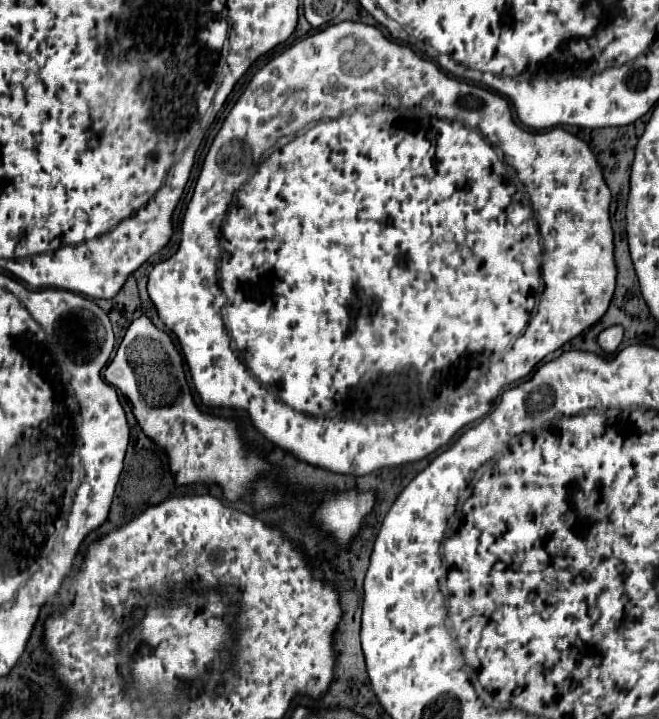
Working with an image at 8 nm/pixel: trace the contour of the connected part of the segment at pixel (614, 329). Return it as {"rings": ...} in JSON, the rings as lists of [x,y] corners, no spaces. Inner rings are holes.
{"rings":[[[612,325],[598,335],[598,343],[600,343],[602,351],[610,355],[618,349],[618,345],[622,343],[622,337],[624,337],[624,327],[622,325]]]}

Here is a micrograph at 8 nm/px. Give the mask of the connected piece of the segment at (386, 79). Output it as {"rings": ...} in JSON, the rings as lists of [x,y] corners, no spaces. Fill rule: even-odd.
{"rings":[[[342,21],[342,23],[330,25],[330,27],[326,27],[326,29],[318,31],[318,33],[314,33],[314,35],[308,35],[306,39],[298,41],[296,45],[292,45],[290,49],[286,49],[284,53],[280,53],[278,57],[274,57],[270,63],[266,63],[266,65],[252,77],[252,81],[248,83],[246,91],[244,91],[242,97],[236,101],[236,105],[232,107],[230,115],[226,117],[222,129],[218,131],[216,139],[212,141],[212,147],[210,147],[208,155],[206,155],[206,159],[204,159],[204,163],[202,163],[202,171],[200,171],[198,183],[196,183],[196,187],[194,187],[194,195],[192,195],[192,199],[190,199],[190,203],[188,203],[188,209],[186,209],[186,213],[184,213],[184,219],[182,219],[182,227],[180,227],[180,247],[178,247],[178,251],[176,251],[172,257],[155,263],[152,271],[150,271],[150,275],[148,275],[148,295],[150,295],[150,299],[152,299],[154,307],[156,307],[158,317],[162,319],[162,323],[176,335],[176,339],[178,339],[178,343],[180,343],[180,347],[182,347],[182,355],[184,355],[184,359],[186,359],[186,363],[188,363],[188,369],[190,369],[190,375],[192,375],[192,381],[194,381],[194,389],[196,389],[196,393],[200,395],[200,399],[202,399],[202,403],[204,403],[206,407],[244,411],[244,413],[250,417],[250,423],[254,425],[254,429],[256,429],[264,439],[268,439],[272,445],[280,447],[282,451],[290,453],[290,455],[296,457],[298,461],[304,461],[304,463],[308,463],[308,465],[312,465],[312,467],[320,467],[320,469],[326,469],[326,471],[332,471],[332,473],[358,475],[358,477],[360,477],[360,475],[368,475],[368,473],[378,471],[378,469],[384,469],[384,467],[398,467],[398,465],[404,465],[404,463],[414,463],[414,461],[420,461],[420,459],[428,457],[428,455],[434,453],[438,447],[446,445],[464,425],[468,425],[468,423],[472,423],[472,421],[484,417],[484,415],[490,411],[492,401],[498,397],[498,393],[500,393],[500,389],[502,389],[504,385],[510,385],[510,383],[514,383],[514,381],[526,377],[526,375],[534,369],[534,365],[536,365],[540,359],[544,359],[548,353],[556,351],[556,349],[562,347],[566,341],[570,341],[570,339],[574,339],[576,335],[580,335],[584,329],[588,329],[590,325],[594,325],[594,323],[606,313],[606,309],[608,309],[608,305],[610,305],[610,299],[612,299],[612,295],[614,295],[616,273],[618,273],[618,271],[616,271],[616,263],[614,263],[614,231],[612,231],[612,225],[610,225],[610,201],[612,201],[612,193],[610,193],[610,189],[608,189],[608,185],[606,185],[606,179],[604,179],[604,173],[602,173],[602,169],[600,169],[600,165],[598,165],[598,159],[596,159],[596,155],[592,153],[592,149],[588,147],[588,143],[584,143],[582,139],[578,139],[576,135],[572,135],[572,133],[568,133],[568,131],[564,131],[564,129],[550,129],[550,131],[542,131],[542,133],[526,131],[526,129],[522,129],[522,127],[518,127],[518,125],[514,123],[508,101],[506,101],[504,97],[500,97],[498,93],[494,93],[494,91],[490,91],[490,89],[486,89],[486,87],[478,87],[478,85],[472,85],[472,83],[466,83],[466,81],[460,81],[460,79],[454,79],[454,77],[446,75],[436,63],[432,63],[432,61],[420,57],[420,55],[414,53],[410,47],[402,47],[402,45],[398,45],[398,43],[386,39],[386,37],[382,35],[382,31],[376,29],[375,26],[360,23],[360,21]],[[310,77],[312,77],[314,81],[312,81],[308,87],[300,87],[300,85],[304,85],[304,81],[310,81]],[[360,91],[378,91],[378,93],[384,95],[386,99],[390,99],[390,101],[396,99],[398,105],[404,105],[404,107],[410,107],[410,105],[424,107],[424,109],[426,109],[428,113],[432,113],[434,117],[400,117],[398,111],[374,111],[374,113],[370,113],[370,115],[364,115],[364,113],[358,113],[358,111],[356,111],[356,113],[352,113],[352,115],[340,115],[340,113],[352,111],[352,109],[356,109],[356,107],[360,105]],[[288,99],[292,99],[292,107],[284,107]],[[310,121],[320,121],[320,123],[316,123],[314,127],[310,127],[310,129],[304,131],[302,135],[294,137],[290,143],[286,143],[286,149],[284,149],[286,153],[272,153],[272,155],[268,155],[266,159],[260,161],[262,153],[264,153],[266,149],[270,149],[270,147],[276,143],[278,137],[290,135],[290,133],[298,133],[298,131],[304,129]],[[476,129],[478,129],[492,145],[496,145],[496,147],[502,149],[504,159],[496,153],[496,149],[494,149]],[[504,161],[514,167],[518,179],[526,185],[526,191],[528,191],[530,197],[532,197],[532,205],[534,205],[534,211],[536,211],[536,221],[538,221],[538,225],[536,225],[536,221],[534,221],[534,215],[532,215],[530,205],[528,205],[528,203],[522,205],[522,201],[518,201],[518,197],[522,199],[520,181],[516,179],[514,173],[510,173],[510,167],[506,167]],[[542,277],[546,287],[544,287],[542,297],[540,297],[538,313],[532,317],[532,311],[534,311],[534,307],[536,307],[536,293],[540,291],[540,281],[542,281]],[[276,283],[282,283],[282,295],[280,295],[280,291],[276,289]],[[438,333],[458,333],[458,339],[450,339],[450,347],[442,347],[442,363],[444,363],[446,359],[452,359],[452,357],[456,359],[456,361],[454,361],[456,365],[452,365],[452,377],[448,377],[448,381],[442,379],[442,363],[438,361]],[[516,339],[518,339],[518,343],[514,343],[512,349],[510,349],[508,353],[504,353],[502,361],[490,365],[492,355],[506,351],[506,347],[508,347],[512,341],[516,341]]]}

